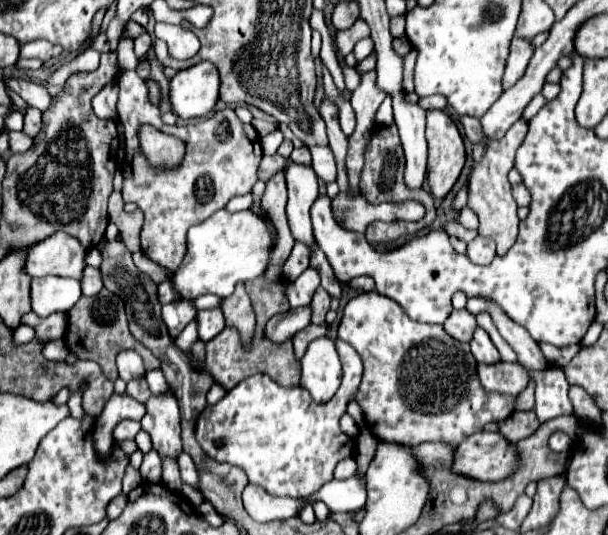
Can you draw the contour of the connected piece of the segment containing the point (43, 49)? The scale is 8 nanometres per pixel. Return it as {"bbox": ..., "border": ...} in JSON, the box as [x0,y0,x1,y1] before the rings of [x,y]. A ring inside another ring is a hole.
{"bbox":[20,39,62,61],"border":[[[42,39],[30,41],[30,43],[22,45],[22,49],[20,49],[20,57],[22,57],[22,59],[38,57],[38,59],[42,59],[42,61],[52,61],[52,59],[60,57],[60,53],[62,53],[62,49],[60,49],[58,45],[54,45],[54,43],[50,43],[50,41],[42,41]]]}

